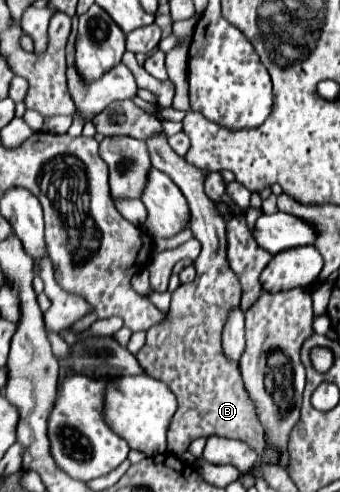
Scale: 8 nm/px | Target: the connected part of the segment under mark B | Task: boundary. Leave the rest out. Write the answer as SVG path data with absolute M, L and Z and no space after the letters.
M163 131L145 139L145 145L149 147L153 167L167 173L185 195L191 209L189 227L203 247L199 257L195 259L197 279L193 283L179 285L173 291L167 319L147 331L147 341L137 353L141 367L153 379L167 383L179 403L177 413L173 415L169 425L167 451L171 455L181 457L187 451L189 443L197 437L219 435L247 443L253 451L257 451L263 463L275 465L277 451L269 451L265 429L257 419L257 407L253 407L253 401L245 391L239 365L229 363L221 347L221 331L227 313L237 307L241 299L241 285L237 283L237 275L229 271L229 263L225 259L225 221L217 213L213 201L203 191L203 181L209 171L201 171L189 165L183 157L179 157L167 143L167 135Z

